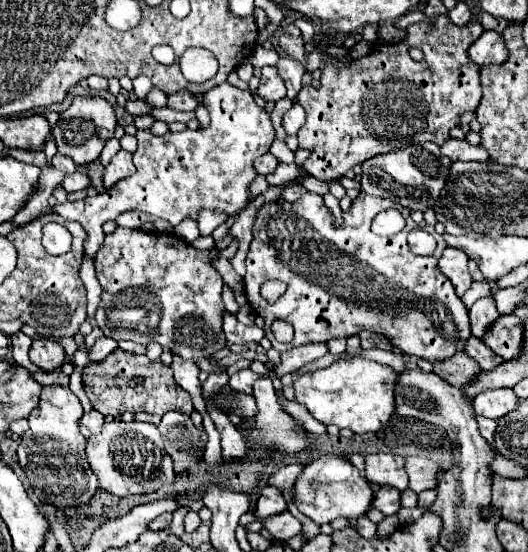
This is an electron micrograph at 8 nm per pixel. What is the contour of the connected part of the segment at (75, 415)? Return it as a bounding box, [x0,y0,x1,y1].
[18,386,98,508]

